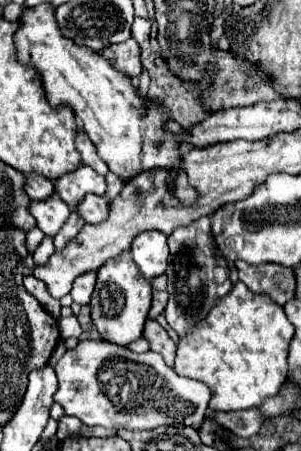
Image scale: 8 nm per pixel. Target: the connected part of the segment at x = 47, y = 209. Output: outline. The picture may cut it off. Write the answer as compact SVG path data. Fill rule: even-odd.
M50 195L46 201L32 201L32 207L28 207L28 211L32 211L36 227L50 237L60 231L60 227L70 215L68 205L60 199L60 195Z

